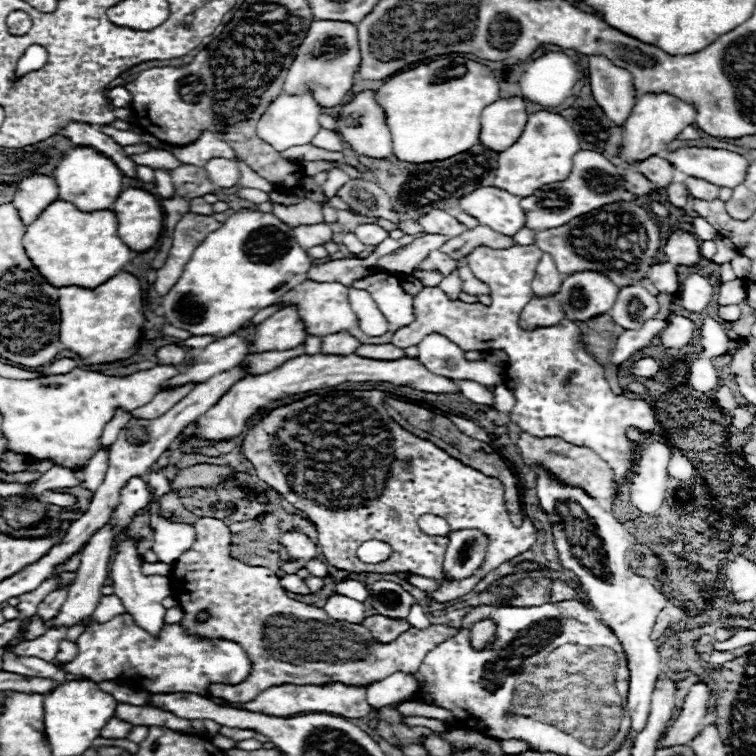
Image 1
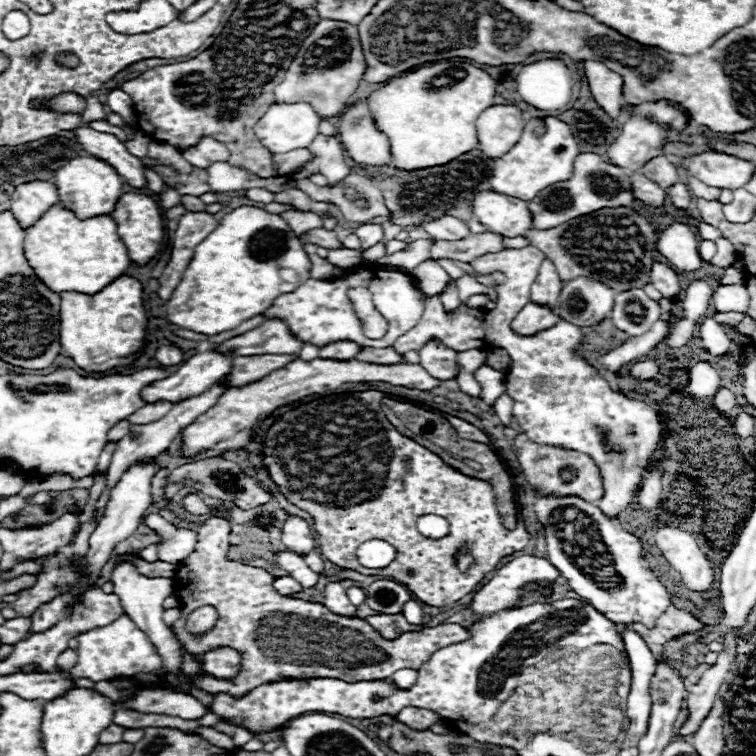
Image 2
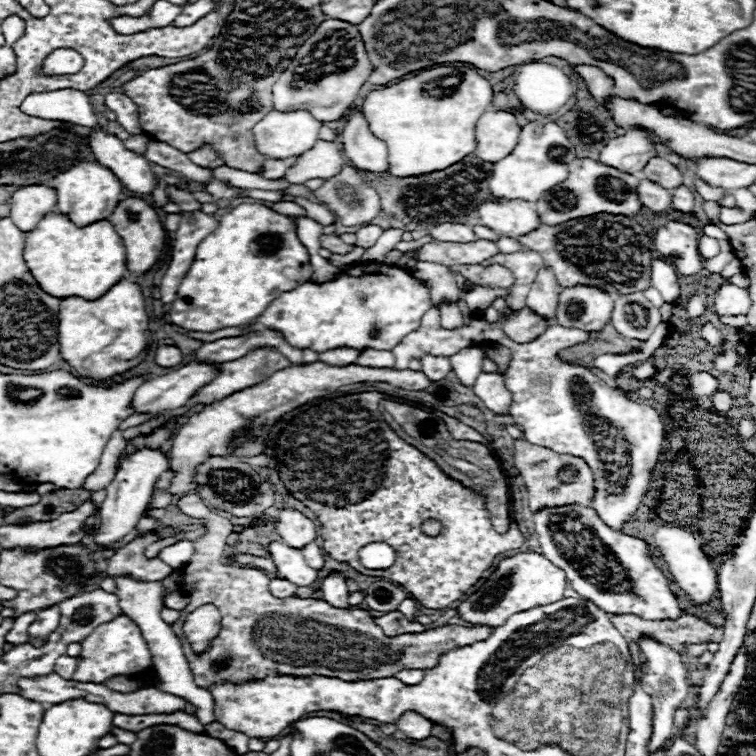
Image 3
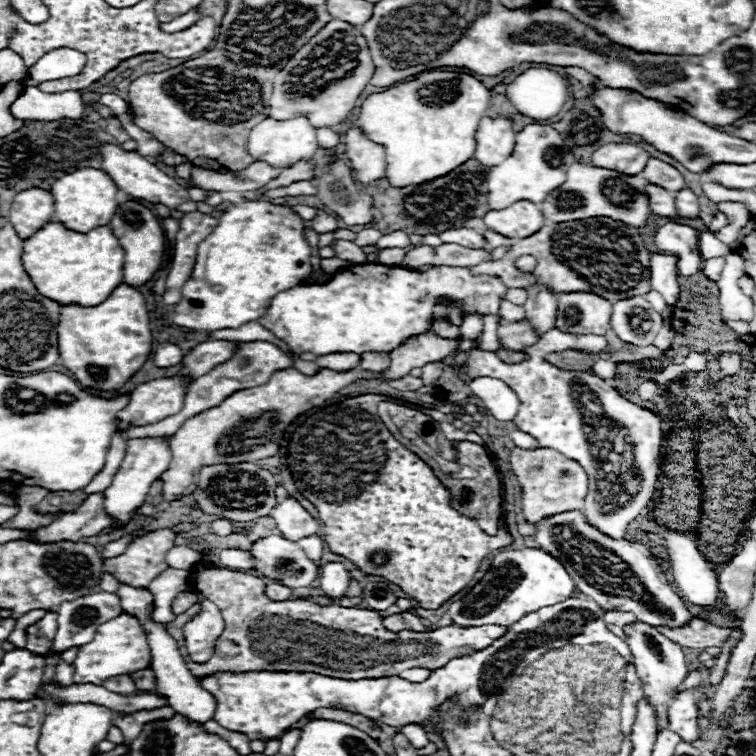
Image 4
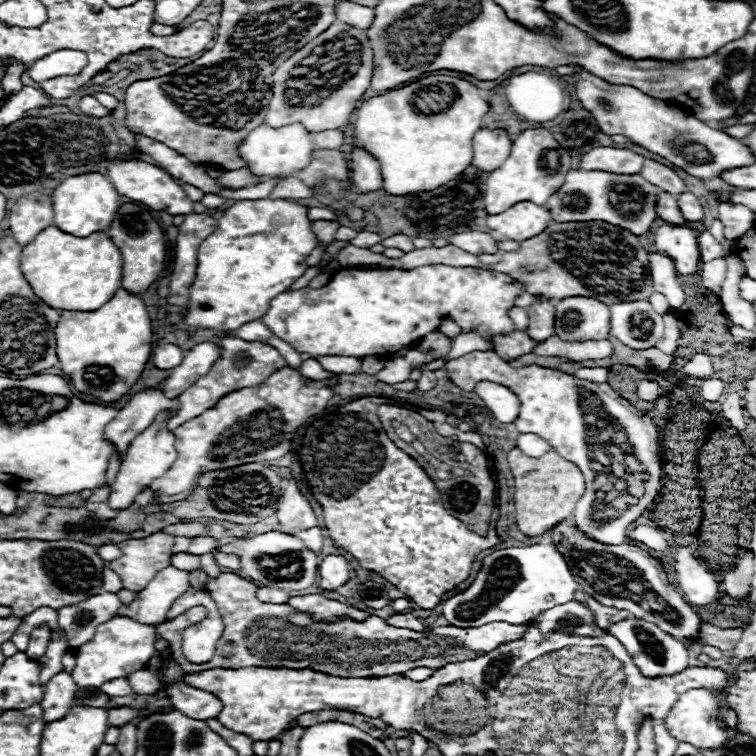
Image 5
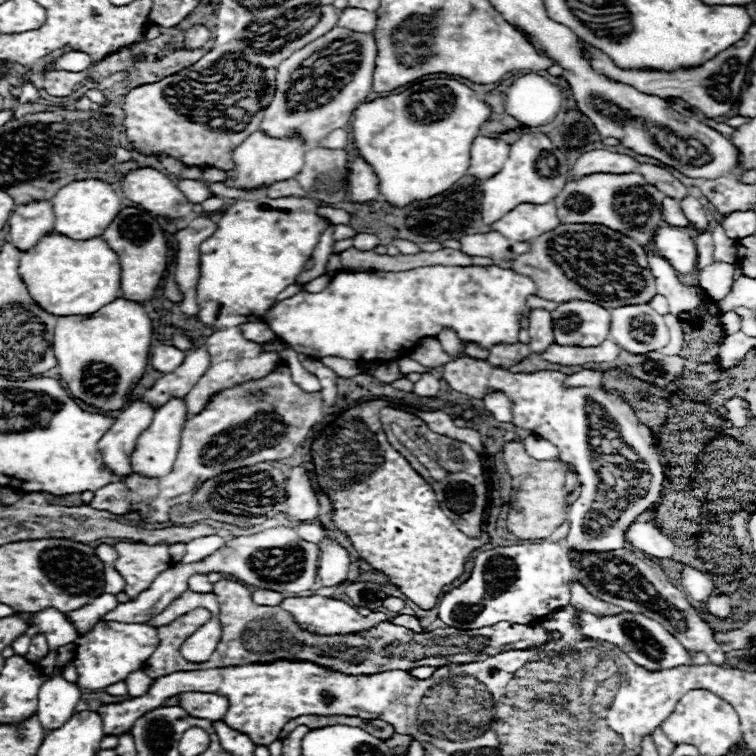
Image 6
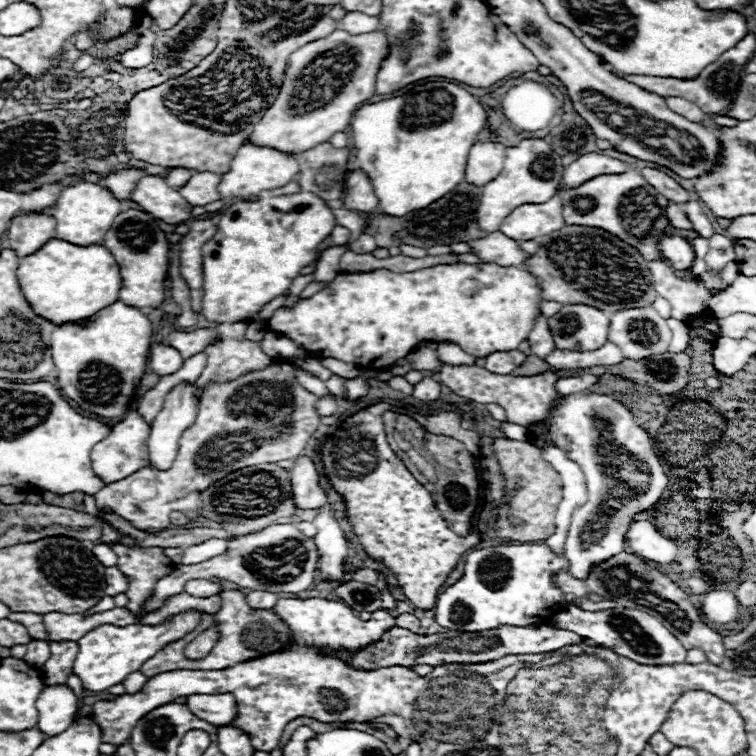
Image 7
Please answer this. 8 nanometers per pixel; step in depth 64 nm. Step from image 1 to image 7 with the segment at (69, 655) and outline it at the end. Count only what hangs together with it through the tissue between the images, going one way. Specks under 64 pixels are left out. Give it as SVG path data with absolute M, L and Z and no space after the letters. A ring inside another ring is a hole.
M46 686L36 702L38 728L46 736L64 732L76 714L76 696L68 686Z

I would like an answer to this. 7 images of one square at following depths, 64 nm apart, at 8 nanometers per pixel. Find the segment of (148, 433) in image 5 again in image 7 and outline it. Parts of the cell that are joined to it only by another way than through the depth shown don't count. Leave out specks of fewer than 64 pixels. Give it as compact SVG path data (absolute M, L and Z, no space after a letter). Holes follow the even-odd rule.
M176 384L168 394L164 408L158 412L154 426L148 436L148 452L150 452L150 466L158 470L168 470L172 460L176 458L178 452L178 440L186 428L190 428L198 416L198 398L196 398L198 384Z

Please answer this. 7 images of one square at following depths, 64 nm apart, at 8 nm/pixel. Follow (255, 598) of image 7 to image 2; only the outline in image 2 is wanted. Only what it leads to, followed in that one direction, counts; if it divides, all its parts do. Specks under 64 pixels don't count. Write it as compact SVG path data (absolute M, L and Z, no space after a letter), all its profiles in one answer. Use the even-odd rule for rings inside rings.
M282 576L282 578L276 578L274 580L274 590L278 590L278 594L282 594L282 596L290 596L294 592L300 592L302 586L294 578Z

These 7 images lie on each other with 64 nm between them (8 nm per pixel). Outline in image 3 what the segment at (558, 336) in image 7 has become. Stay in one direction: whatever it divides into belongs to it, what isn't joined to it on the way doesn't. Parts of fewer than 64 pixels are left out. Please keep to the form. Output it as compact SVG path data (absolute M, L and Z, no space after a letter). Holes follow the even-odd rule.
M574 286L560 292L556 322L566 328L600 332L614 308L614 298L592 286Z

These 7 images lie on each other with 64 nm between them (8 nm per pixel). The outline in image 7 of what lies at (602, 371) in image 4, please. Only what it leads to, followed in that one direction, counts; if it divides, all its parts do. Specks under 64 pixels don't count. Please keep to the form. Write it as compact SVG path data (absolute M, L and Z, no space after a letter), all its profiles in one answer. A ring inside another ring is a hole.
M584 374L584 376L578 376L578 378L562 378L556 382L556 390L562 392L562 394L572 394L572 392L580 392L584 388L590 388L592 384L596 384L598 378L596 376L590 376L590 374Z

